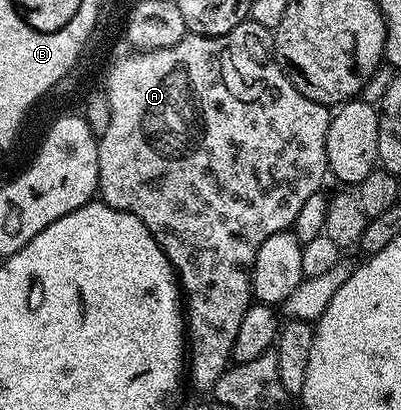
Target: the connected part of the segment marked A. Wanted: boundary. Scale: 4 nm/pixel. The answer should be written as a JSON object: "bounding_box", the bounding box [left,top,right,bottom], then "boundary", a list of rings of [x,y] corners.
{"bounding_box":[97,21,330,392],"boundary":[[[246,21],[235,25],[235,29],[231,29],[231,33],[223,33],[222,35],[194,35],[186,34],[184,39],[180,39],[175,45],[170,47],[160,47],[156,55],[148,55],[146,52],[131,54],[125,62],[120,63],[113,72],[113,78],[107,81],[107,94],[109,96],[109,104],[111,105],[111,125],[107,125],[107,133],[103,133],[99,137],[97,152],[99,153],[99,195],[104,202],[109,203],[115,209],[131,213],[135,217],[139,217],[139,221],[143,221],[143,225],[147,225],[147,229],[155,237],[155,241],[159,241],[159,245],[163,249],[163,253],[171,261],[174,271],[177,272],[179,286],[183,292],[184,298],[187,300],[187,379],[193,382],[193,387],[197,391],[212,392],[213,386],[219,381],[219,377],[231,366],[233,357],[233,346],[235,345],[235,337],[239,333],[239,324],[243,321],[243,313],[247,313],[251,296],[253,294],[253,262],[259,253],[259,245],[263,245],[263,241],[267,241],[267,237],[271,237],[280,231],[288,231],[292,228],[295,217],[299,217],[299,209],[303,209],[303,204],[307,202],[307,197],[318,194],[322,190],[321,182],[327,179],[329,170],[329,162],[327,161],[327,129],[329,128],[330,108],[323,103],[316,103],[307,97],[303,97],[303,93],[299,93],[299,89],[295,89],[295,85],[283,73],[283,69],[277,63],[277,56],[273,53],[273,37],[270,28],[259,25],[252,21]]]}

